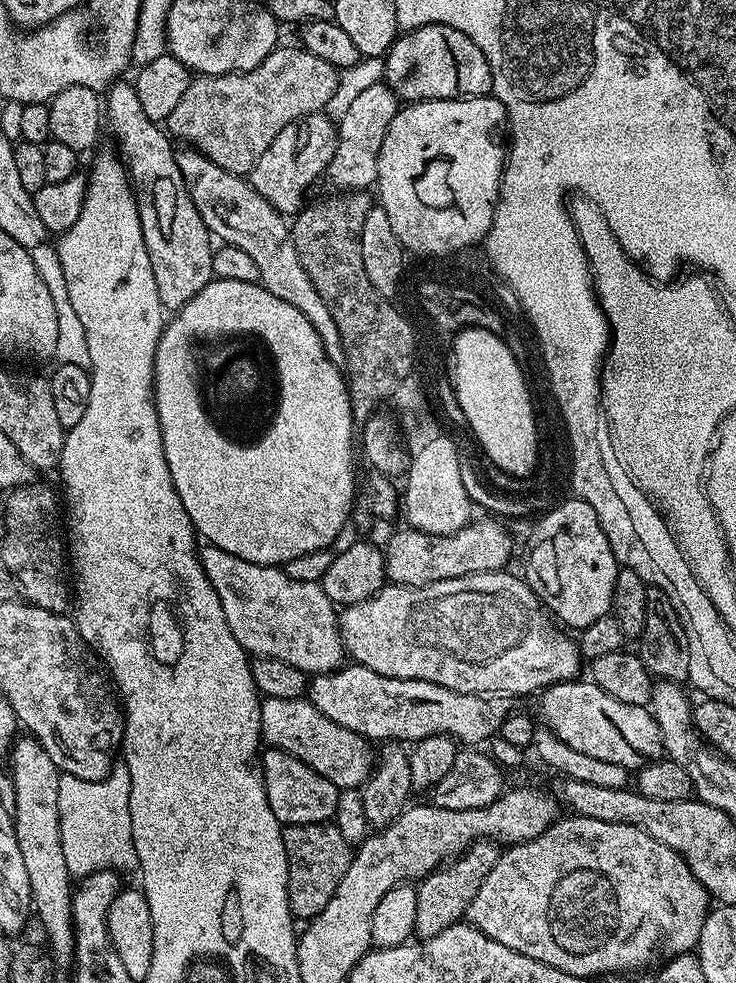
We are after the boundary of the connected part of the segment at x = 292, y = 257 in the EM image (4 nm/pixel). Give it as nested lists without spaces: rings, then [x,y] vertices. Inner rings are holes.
[[[181,147],[177,151],[176,161],[178,170],[182,170],[186,190],[198,214],[202,214],[202,222],[206,222],[208,231],[217,241],[246,250],[246,254],[250,254],[250,258],[254,258],[258,265],[259,283],[264,285],[264,289],[274,294],[274,298],[282,298],[282,302],[294,306],[294,310],[301,312],[322,338],[322,346],[324,353],[328,355],[328,361],[337,366],[343,365],[344,350],[338,327],[333,315],[330,314],[330,309],[302,266],[298,250],[292,241],[289,221],[277,212],[276,208],[270,206],[245,177],[222,170],[222,166],[210,162],[210,158],[206,158],[195,148]]]

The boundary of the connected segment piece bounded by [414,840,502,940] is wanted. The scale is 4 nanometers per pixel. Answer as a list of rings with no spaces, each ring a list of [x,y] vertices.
[[[476,840],[466,851],[449,860],[448,863],[441,864],[415,885],[417,917],[414,926],[415,935],[419,939],[434,938],[442,934],[442,930],[465,919],[470,902],[474,902],[474,894],[478,894],[478,886],[482,886],[482,882],[486,882],[486,874],[494,870],[501,851],[501,845],[494,840]]]

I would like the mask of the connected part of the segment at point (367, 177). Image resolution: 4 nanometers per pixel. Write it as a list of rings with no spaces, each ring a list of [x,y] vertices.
[[[381,82],[367,87],[351,103],[349,110],[338,120],[336,153],[326,173],[340,190],[368,190],[376,183],[378,158],[386,130],[398,111],[398,97],[387,83]]]

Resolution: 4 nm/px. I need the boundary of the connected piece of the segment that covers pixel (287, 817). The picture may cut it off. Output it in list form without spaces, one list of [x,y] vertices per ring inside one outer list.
[[[268,746],[260,756],[260,769],[264,775],[264,789],[270,810],[274,810],[274,818],[278,818],[281,825],[323,824],[335,817],[341,789],[336,788],[330,778],[322,778],[318,770],[310,770],[306,762],[280,748]]]

